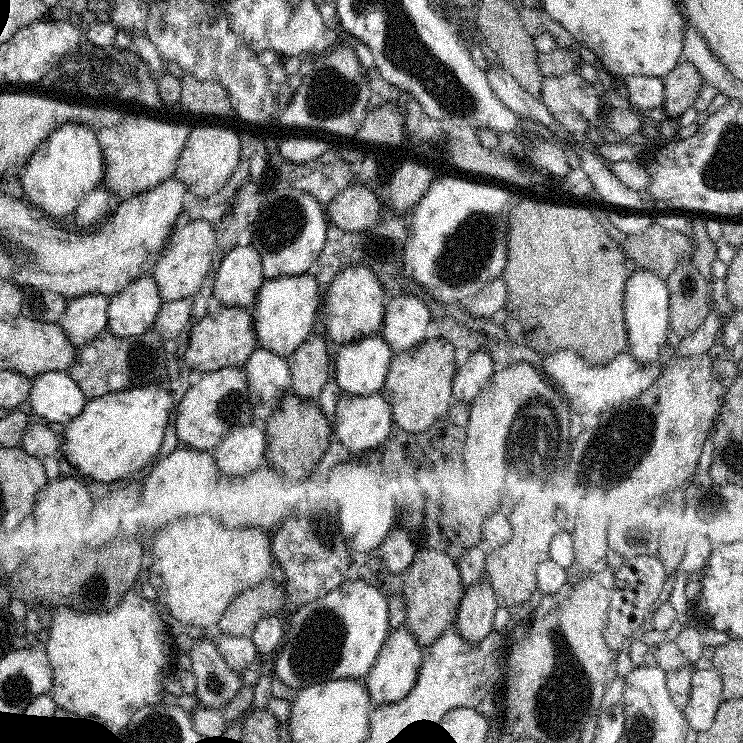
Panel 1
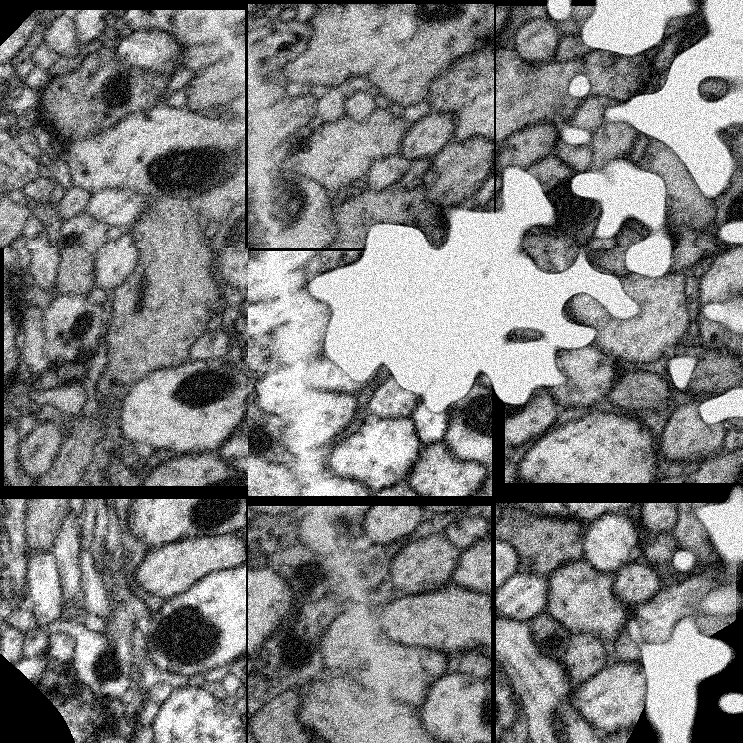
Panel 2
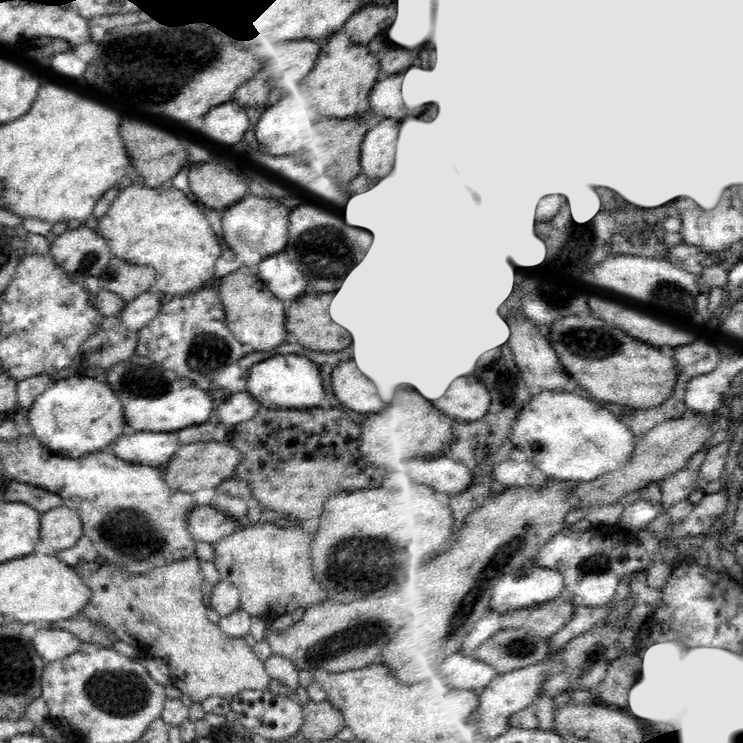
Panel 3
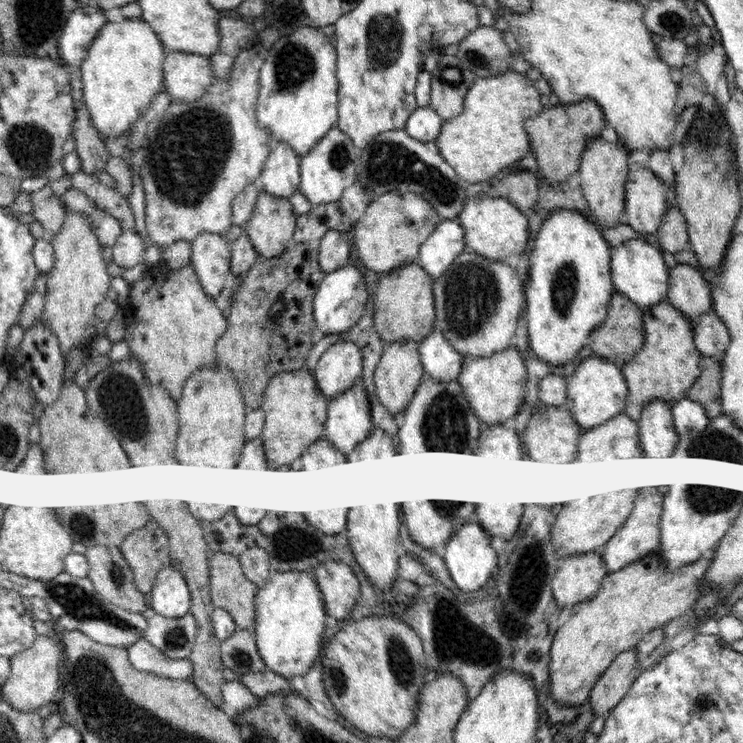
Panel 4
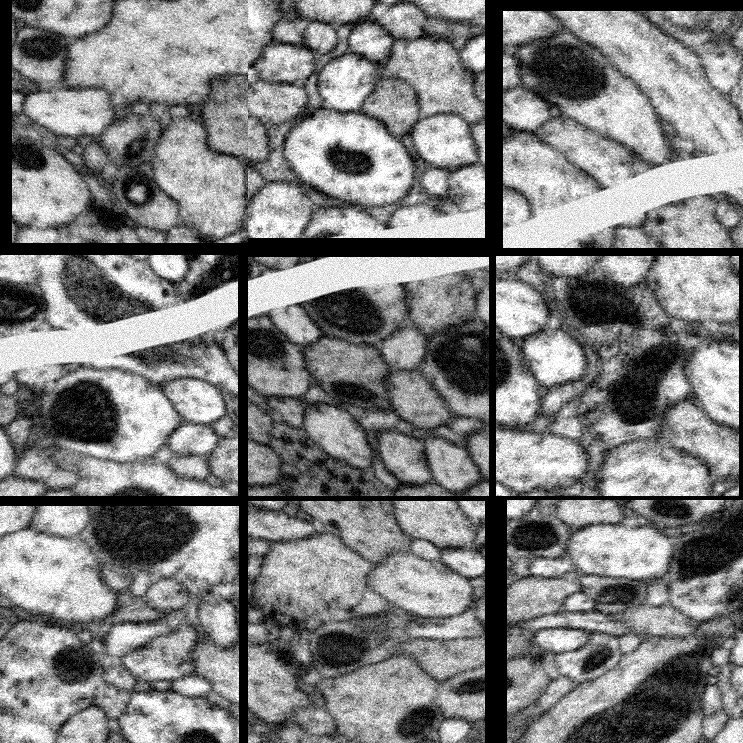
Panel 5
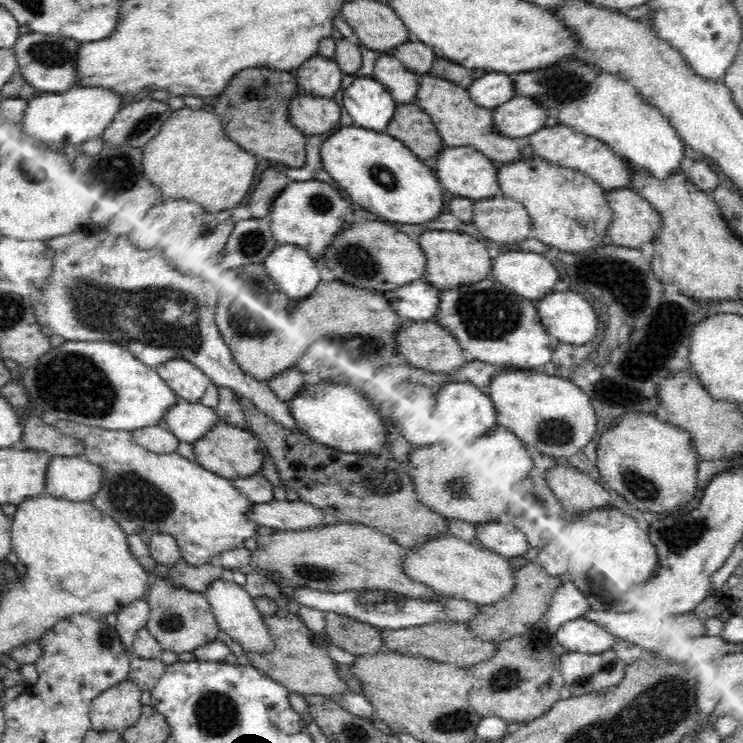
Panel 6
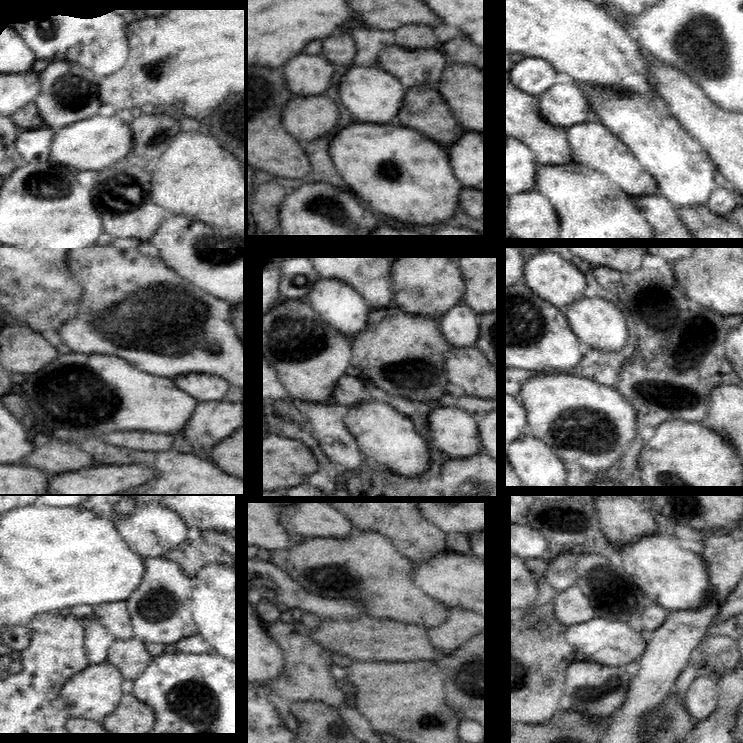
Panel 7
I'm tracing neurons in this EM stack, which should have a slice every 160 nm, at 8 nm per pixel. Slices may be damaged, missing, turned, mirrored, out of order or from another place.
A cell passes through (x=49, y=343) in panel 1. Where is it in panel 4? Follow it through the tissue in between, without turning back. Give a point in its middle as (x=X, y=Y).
(x=668, y=365)

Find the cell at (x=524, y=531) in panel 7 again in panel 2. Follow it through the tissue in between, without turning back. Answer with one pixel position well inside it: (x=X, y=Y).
(x=254, y=318)

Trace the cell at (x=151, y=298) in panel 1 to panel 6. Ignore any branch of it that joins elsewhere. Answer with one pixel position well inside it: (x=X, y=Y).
(x=466, y=174)

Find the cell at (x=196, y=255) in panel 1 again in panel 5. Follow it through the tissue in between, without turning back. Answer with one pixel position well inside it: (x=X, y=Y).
(x=479, y=191)

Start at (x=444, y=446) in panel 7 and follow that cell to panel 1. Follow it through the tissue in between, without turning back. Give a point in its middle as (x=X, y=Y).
(x=360, y=422)

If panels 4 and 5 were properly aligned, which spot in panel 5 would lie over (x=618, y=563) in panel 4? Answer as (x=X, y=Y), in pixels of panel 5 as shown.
(x=612, y=174)

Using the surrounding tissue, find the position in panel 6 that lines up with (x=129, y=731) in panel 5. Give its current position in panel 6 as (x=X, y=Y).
(x=154, y=706)

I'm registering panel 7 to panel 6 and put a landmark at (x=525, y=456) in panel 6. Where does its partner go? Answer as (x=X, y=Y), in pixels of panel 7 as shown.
(x=544, y=455)

